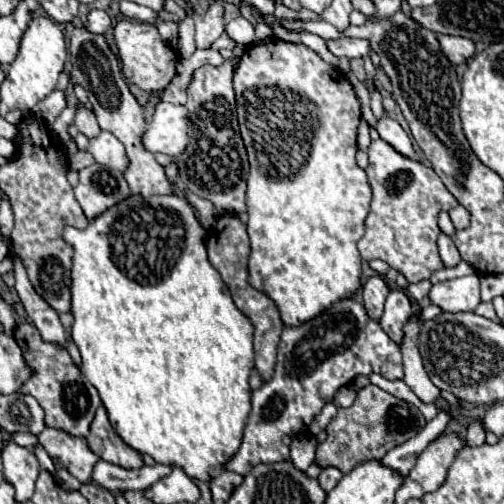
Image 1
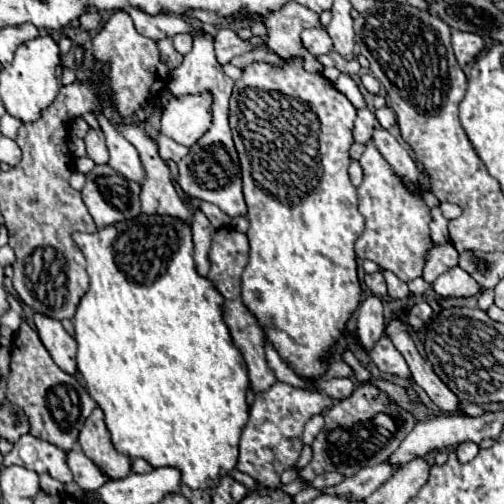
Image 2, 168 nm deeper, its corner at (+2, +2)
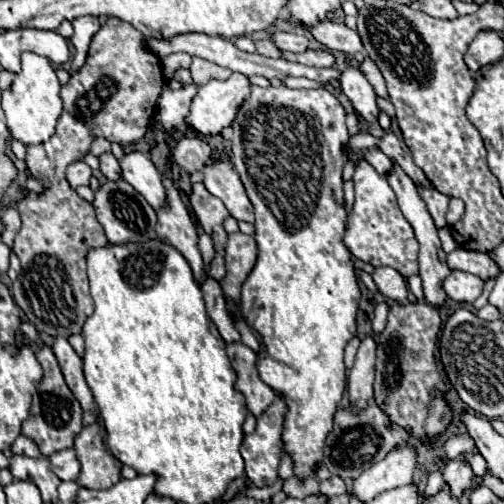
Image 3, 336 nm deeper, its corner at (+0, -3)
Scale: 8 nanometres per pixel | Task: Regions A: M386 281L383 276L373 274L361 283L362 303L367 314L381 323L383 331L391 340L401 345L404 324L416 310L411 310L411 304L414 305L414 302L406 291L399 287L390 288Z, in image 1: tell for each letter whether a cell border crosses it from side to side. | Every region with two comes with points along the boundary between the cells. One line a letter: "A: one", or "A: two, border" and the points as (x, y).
A: two, border (391, 288), (383, 302), (383, 309), (379, 320)

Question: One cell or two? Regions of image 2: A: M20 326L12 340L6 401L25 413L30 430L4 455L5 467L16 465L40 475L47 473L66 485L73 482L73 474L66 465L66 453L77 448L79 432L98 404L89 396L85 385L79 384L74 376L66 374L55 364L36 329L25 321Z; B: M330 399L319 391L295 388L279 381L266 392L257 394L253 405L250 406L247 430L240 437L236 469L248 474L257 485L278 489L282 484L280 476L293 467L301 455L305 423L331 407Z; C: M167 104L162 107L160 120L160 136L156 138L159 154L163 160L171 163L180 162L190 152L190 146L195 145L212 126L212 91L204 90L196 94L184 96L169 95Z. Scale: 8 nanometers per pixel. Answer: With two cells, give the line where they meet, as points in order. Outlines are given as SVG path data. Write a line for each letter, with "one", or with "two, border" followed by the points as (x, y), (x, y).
A: two, border (28, 434), (31, 433), (35, 437), (45, 439), (62, 449), (65, 453)
B: one
C: two, border (160, 133), (165, 133), (177, 142), (189, 147)

